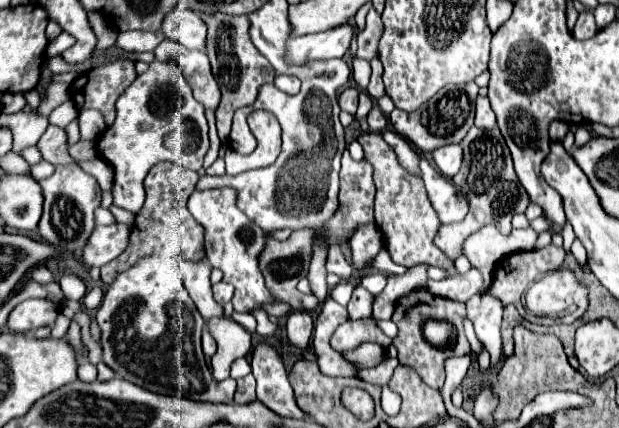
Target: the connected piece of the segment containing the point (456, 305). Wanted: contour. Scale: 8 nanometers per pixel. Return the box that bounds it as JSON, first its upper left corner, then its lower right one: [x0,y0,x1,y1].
[392,289,471,389]

